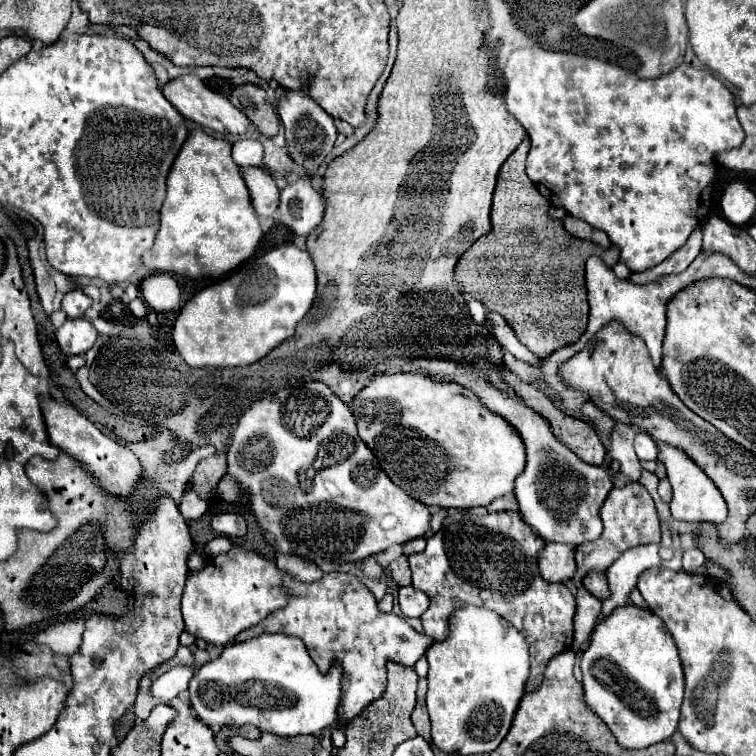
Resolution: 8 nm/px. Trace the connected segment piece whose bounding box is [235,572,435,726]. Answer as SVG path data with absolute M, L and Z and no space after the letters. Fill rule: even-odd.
M331 572L323 574L321 580L311 584L285 576L283 592L287 594L287 606L271 612L257 626L243 630L239 636L235 636L235 642L245 642L259 634L297 636L307 646L307 652L311 654L319 672L327 672L333 664L339 664L343 670L339 726L355 720L355 716L359 716L371 702L383 696L387 660L413 666L435 642L431 636L413 630L401 616L381 612L375 596L351 574Z

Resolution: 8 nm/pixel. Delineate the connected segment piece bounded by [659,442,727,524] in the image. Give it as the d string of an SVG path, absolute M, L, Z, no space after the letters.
M659 442L659 460L663 462L663 466L667 470L667 478L673 486L671 516L675 520L719 524L727 518L727 504L725 504L719 488L713 484L713 480L707 480L707 474L689 458L687 452L683 452L681 448L675 448L667 442Z

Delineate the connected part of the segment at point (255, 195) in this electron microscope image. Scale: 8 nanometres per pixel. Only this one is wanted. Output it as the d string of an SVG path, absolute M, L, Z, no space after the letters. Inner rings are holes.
M241 168L257 216L271 218L279 206L279 188L273 176L263 168Z

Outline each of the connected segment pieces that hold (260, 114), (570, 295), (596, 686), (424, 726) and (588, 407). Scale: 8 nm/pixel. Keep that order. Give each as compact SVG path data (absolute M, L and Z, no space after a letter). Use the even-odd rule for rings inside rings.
M243 84L233 88L231 102L235 108L239 108L265 138L277 136L279 120L277 114L267 98L267 92L261 86L255 84Z
M529 138L511 154L497 178L493 206L491 206L491 232L475 242L455 264L453 278L459 288L479 300L487 310L495 310L505 316L505 320L515 330L521 344L525 344L537 358L549 358L555 350L575 344L587 328L589 304L585 290L585 262L589 256L605 258L607 266L613 266L619 260L615 246L609 250L599 248L587 240L579 240L565 232L561 220L551 220L547 216L549 204L539 194L535 184L525 174L525 158L529 152Z
M629 604L617 608L609 618L597 624L591 634L591 644L581 656L581 670L583 670L585 704L593 714L597 714L607 724L607 728L617 738L619 746L647 748L653 742L671 738L671 734L677 730L679 710L684 699L683 668L671 634L667 636L661 618L655 616L653 612Z
M419 678L419 690L417 690L417 706L413 710L413 724L417 728L417 734L423 738L429 738L429 714L425 706L425 694L427 694L427 680Z
M585 402L585 404L581 406L581 414L587 416L589 420L593 420L595 426L597 426L597 430L599 430L601 434L605 434L605 436L611 436L611 434L613 434L613 430L615 430L615 420L613 420L609 414L605 414L603 410L595 408L591 402Z

